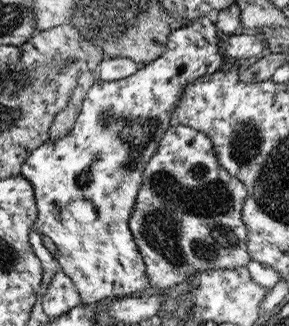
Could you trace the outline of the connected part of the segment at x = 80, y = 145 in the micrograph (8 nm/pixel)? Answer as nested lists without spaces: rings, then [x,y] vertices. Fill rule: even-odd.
[[[206,16],[196,19],[181,29],[175,29],[168,37],[163,53],[155,61],[142,65],[133,75],[119,81],[98,80],[84,99],[82,110],[75,120],[71,132],[49,144],[45,140],[34,149],[21,165],[20,174],[31,182],[35,192],[38,218],[34,229],[38,234],[49,237],[57,247],[57,258],[61,269],[75,284],[82,304],[102,302],[105,298],[118,298],[151,288],[147,278],[145,260],[135,244],[133,232],[128,224],[131,213],[143,183],[145,164],[151,160],[153,152],[159,147],[163,134],[172,125],[173,110],[179,103],[182,88],[189,82],[215,73],[229,66],[222,54],[219,34],[214,21]],[[79,206],[85,208],[87,223],[79,223],[75,217]]]

